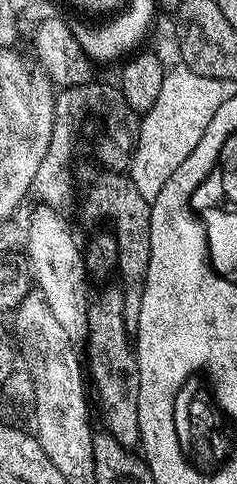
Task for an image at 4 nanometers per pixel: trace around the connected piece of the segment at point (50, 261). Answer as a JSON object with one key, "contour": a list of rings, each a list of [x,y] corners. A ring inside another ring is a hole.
{"contour":[[[37,205],[33,216],[27,222],[27,234],[23,244],[29,250],[28,266],[31,268],[32,282],[36,290],[47,297],[51,313],[55,313],[59,325],[66,331],[67,337],[74,345],[81,345],[89,338],[89,295],[90,276],[85,269],[85,256],[82,244],[77,243],[69,223],[62,212],[55,207]]]}

